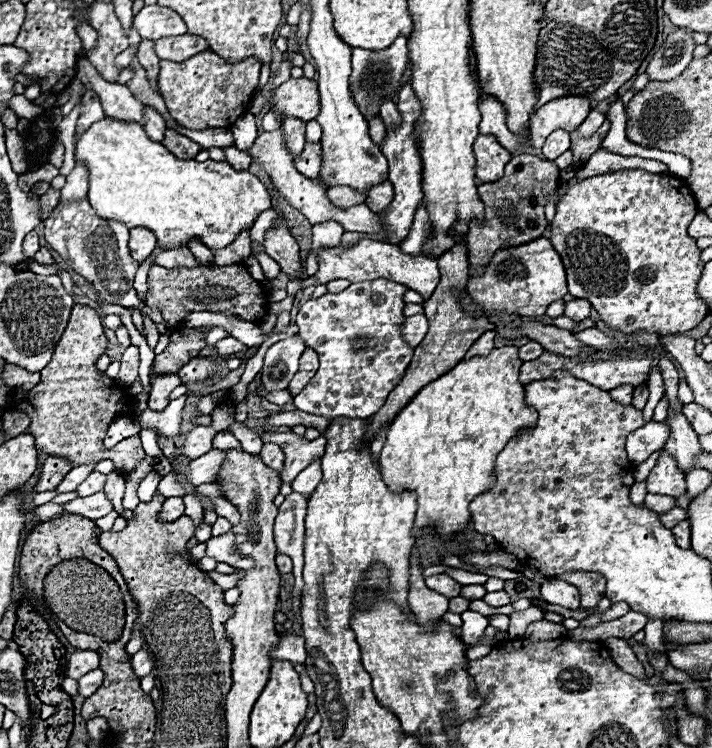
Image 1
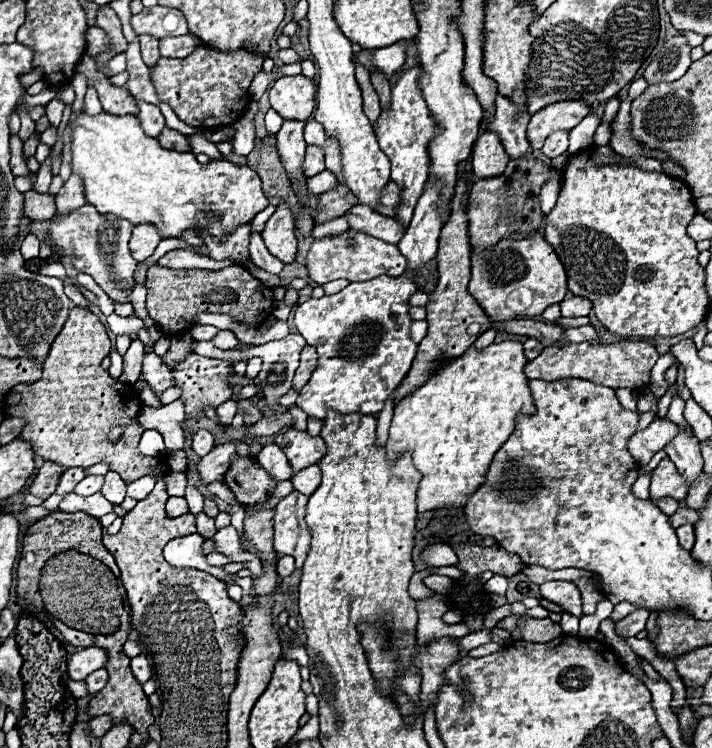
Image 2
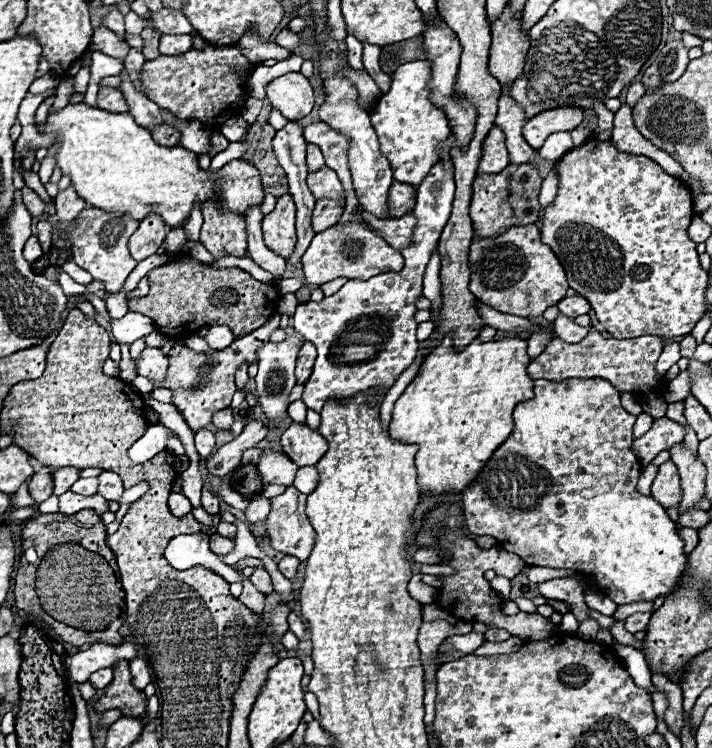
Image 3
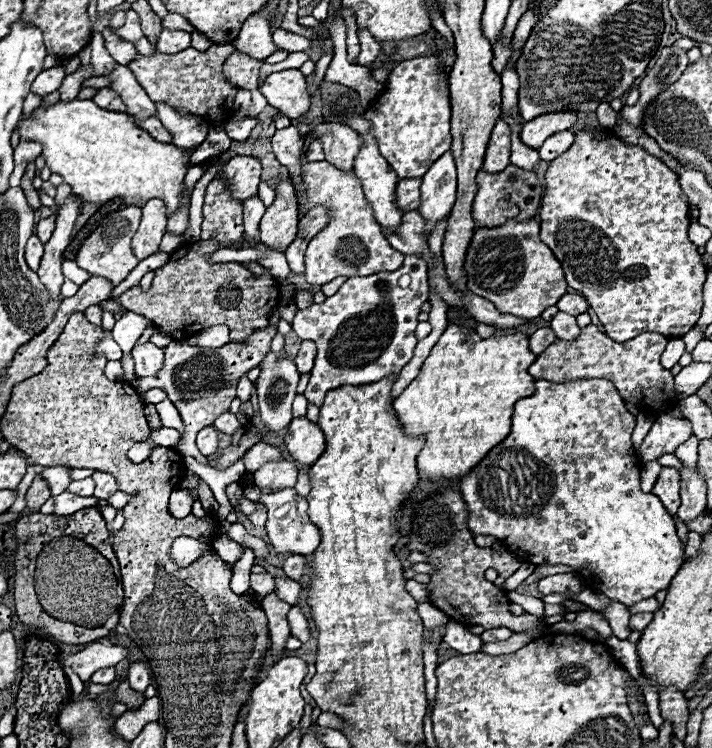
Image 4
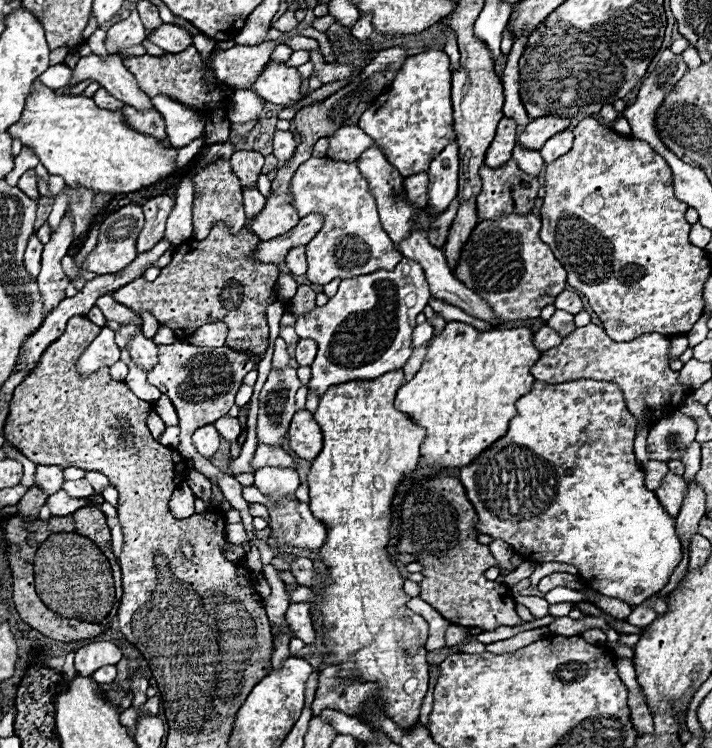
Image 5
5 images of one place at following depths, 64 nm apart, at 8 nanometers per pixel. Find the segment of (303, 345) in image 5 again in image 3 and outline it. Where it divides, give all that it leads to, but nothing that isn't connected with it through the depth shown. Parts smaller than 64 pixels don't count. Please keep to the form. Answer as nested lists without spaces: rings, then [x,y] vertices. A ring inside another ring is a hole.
[[[306,342],[300,352],[298,352],[298,362],[296,362],[296,378],[298,382],[306,382],[308,376],[312,374],[316,360],[316,346],[312,342]]]

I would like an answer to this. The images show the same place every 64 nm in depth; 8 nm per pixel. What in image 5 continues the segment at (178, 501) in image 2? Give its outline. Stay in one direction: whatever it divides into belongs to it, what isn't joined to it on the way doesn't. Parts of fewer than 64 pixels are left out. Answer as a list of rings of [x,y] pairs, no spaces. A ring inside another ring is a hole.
[[[180,486],[180,488],[174,492],[174,496],[172,496],[172,500],[169,502],[170,510],[172,510],[174,517],[183,519],[193,515],[194,500],[196,500],[196,498],[194,498],[192,490],[190,490],[188,486]]]

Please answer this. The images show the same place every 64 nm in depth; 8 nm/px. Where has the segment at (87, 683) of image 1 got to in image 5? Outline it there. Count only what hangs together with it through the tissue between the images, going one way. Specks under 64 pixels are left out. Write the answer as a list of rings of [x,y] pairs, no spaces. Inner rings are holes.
[[[102,666],[98,668],[92,678],[98,682],[98,684],[112,684],[114,678],[116,678],[116,666]]]

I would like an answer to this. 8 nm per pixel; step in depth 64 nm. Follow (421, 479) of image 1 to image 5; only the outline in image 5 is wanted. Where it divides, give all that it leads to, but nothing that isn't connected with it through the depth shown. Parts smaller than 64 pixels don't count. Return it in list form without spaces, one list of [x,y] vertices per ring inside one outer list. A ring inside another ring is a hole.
[[[446,322],[446,326],[430,340],[426,358],[416,376],[402,384],[396,394],[396,408],[408,412],[408,416],[426,428],[426,438],[420,448],[424,462],[434,464],[436,468],[462,468],[504,436],[508,422],[516,416],[516,400],[532,390],[534,378],[530,376],[530,368],[540,354],[542,352],[534,346],[534,332],[526,326],[480,332],[464,322]]]

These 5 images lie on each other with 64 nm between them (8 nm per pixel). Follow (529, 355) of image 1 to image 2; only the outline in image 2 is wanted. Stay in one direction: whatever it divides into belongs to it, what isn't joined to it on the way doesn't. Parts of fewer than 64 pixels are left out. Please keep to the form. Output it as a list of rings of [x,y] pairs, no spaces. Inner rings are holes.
[[[528,338],[524,342],[524,354],[526,354],[528,360],[534,360],[542,350],[544,350],[544,344],[540,340],[536,340],[536,338]]]

